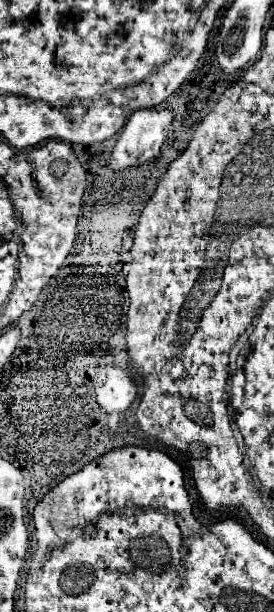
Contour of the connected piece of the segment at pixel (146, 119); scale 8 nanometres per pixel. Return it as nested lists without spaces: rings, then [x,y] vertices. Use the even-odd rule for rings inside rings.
[[[142,109],[134,111],[124,125],[116,147],[110,155],[110,169],[120,173],[128,167],[138,167],[160,153],[160,147],[168,135],[172,123],[172,111],[166,109]]]

